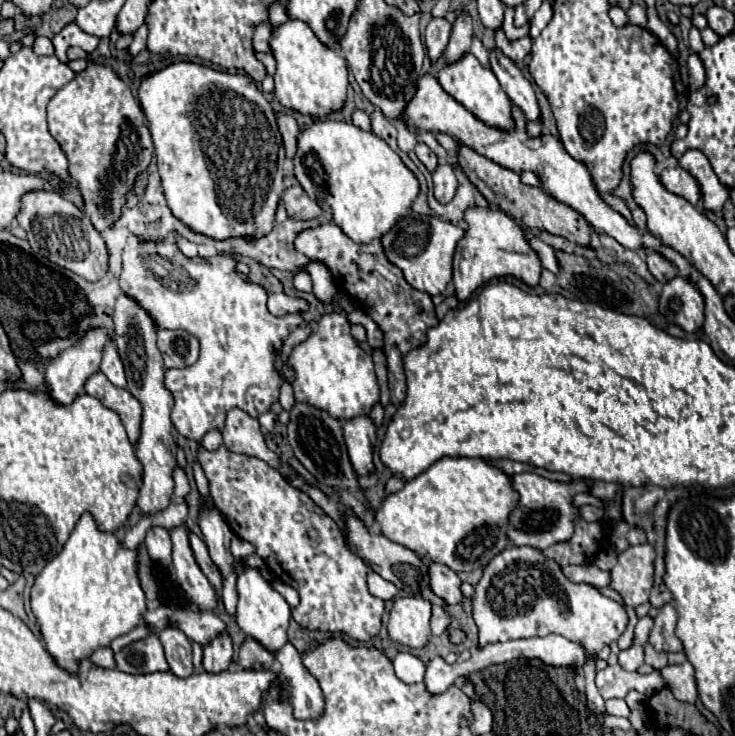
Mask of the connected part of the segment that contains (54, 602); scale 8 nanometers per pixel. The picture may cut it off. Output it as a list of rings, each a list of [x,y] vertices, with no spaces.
[[[84,514],[62,552],[36,576],[30,608],[48,654],[60,668],[76,674],[80,660],[142,624],[146,596],[136,574],[136,552],[124,550],[116,534],[100,532],[94,518]]]

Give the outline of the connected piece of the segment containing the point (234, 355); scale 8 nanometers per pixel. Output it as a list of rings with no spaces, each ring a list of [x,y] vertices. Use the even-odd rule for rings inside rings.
[[[132,236],[122,252],[120,288],[124,294],[136,298],[136,302],[140,302],[140,306],[152,314],[158,328],[180,328],[200,340],[200,356],[192,366],[184,370],[166,370],[166,386],[176,400],[172,410],[172,424],[184,438],[200,442],[206,432],[224,430],[226,412],[230,408],[240,408],[256,418],[268,412],[274,402],[278,402],[282,376],[274,366],[276,352],[282,348],[286,336],[304,324],[304,318],[300,314],[290,314],[284,318],[272,316],[266,308],[268,292],[264,286],[238,278],[232,258],[186,258],[172,240],[140,242]]]

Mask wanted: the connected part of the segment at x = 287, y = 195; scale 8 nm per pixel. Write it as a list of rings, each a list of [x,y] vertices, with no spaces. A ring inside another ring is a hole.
[[[292,184],[282,194],[282,204],[286,206],[286,212],[294,220],[310,220],[316,218],[322,210],[304,194],[304,188],[300,184]]]

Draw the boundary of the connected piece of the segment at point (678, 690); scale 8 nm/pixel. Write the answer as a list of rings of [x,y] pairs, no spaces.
[[[684,662],[680,666],[666,666],[662,670],[668,688],[676,694],[678,700],[694,704],[698,700],[698,690],[696,690],[696,680],[694,680],[694,668],[690,662]]]

